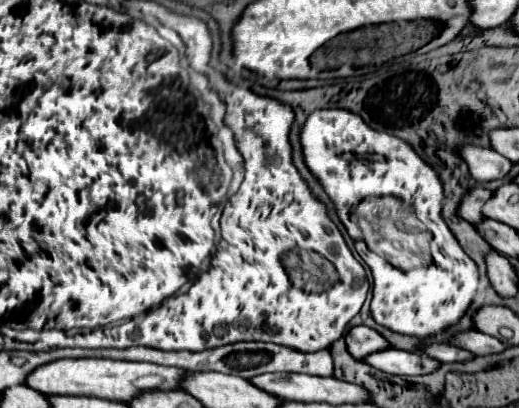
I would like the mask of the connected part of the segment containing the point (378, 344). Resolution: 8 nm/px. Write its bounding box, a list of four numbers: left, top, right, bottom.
[345,325,389,359]

